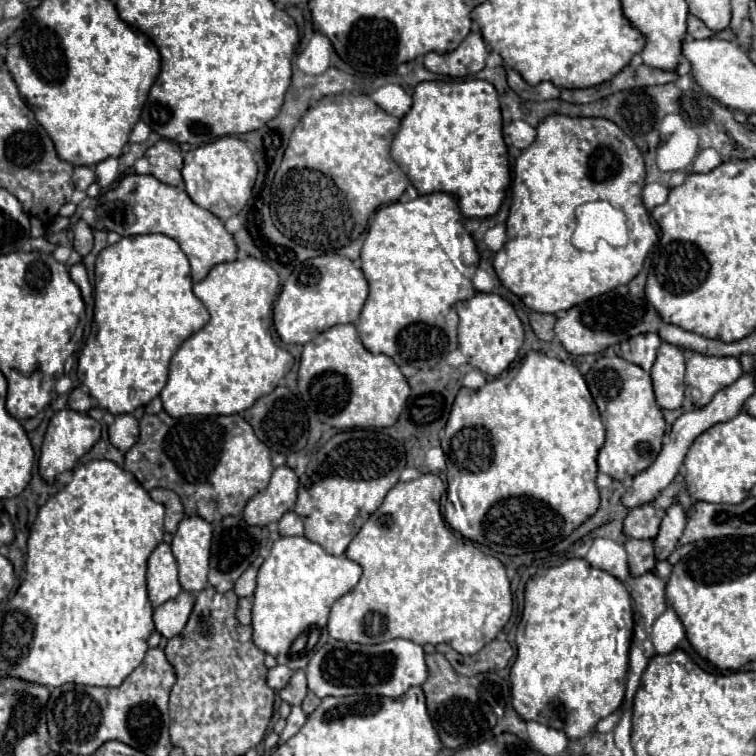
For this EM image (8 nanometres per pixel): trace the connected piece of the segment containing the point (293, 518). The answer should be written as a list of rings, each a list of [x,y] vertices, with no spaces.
[[[289,511],[279,519],[279,535],[303,535],[303,521],[299,519],[297,513]]]

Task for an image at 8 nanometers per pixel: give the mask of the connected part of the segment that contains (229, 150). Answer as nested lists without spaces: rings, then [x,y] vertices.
[[[219,137],[207,145],[189,151],[185,155],[185,165],[181,173],[191,201],[225,221],[237,215],[245,207],[247,199],[251,197],[251,189],[257,177],[257,167],[255,167],[253,153],[243,139]]]

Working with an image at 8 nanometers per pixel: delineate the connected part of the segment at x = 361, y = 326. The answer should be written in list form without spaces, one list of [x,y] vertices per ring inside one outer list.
[[[431,193],[407,203],[397,201],[381,207],[375,213],[361,249],[361,269],[369,281],[369,297],[357,323],[359,337],[371,353],[389,355],[397,365],[431,369],[443,363],[445,357],[457,349],[459,317],[455,303],[461,299],[471,299],[475,295],[471,279],[475,275],[479,259],[472,236],[467,233],[467,229],[463,229],[465,227],[459,205],[447,193]]]

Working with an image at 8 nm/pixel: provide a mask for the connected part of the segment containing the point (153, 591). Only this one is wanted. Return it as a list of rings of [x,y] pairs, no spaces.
[[[167,543],[157,545],[149,557],[147,593],[153,607],[159,607],[181,593],[181,585],[177,581],[177,561],[171,553],[171,545]]]

